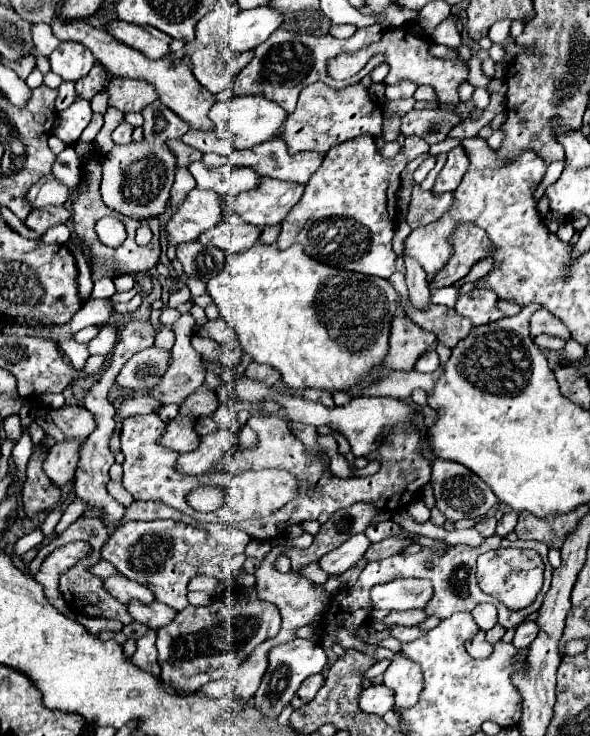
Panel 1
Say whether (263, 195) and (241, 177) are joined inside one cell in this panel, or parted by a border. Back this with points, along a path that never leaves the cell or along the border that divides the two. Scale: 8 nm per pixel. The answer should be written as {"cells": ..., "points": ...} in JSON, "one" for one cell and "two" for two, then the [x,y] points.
{"cells":"two","points":[[225,197],[241,194],[242,192],[249,192],[250,190],[256,189],[260,185],[261,177]]}

